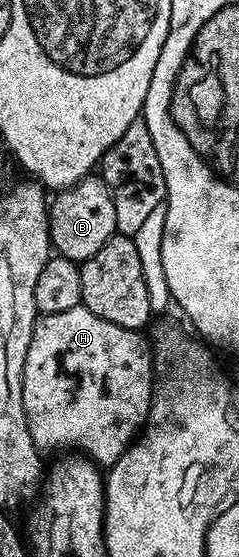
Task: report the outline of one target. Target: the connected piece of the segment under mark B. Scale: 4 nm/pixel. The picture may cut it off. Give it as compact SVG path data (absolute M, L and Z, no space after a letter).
M101 177L81 178L75 186L68 186L49 203L50 241L61 257L79 264L91 258L116 233L116 208L113 196Z

